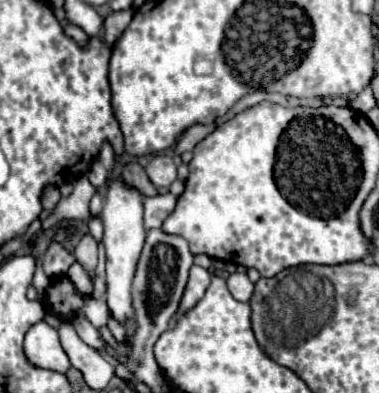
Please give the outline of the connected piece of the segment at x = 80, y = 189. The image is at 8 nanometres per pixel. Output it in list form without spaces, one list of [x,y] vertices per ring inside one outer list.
[[[86,175],[78,177],[72,185],[74,185],[74,191],[68,197],[62,197],[58,201],[56,209],[52,211],[52,215],[48,215],[48,219],[42,221],[42,231],[54,227],[58,221],[62,221],[62,219],[68,217],[68,219],[84,221],[88,225],[88,231],[94,237],[94,241],[100,243],[102,241],[102,221],[96,219],[96,217],[92,217],[90,209],[88,209],[90,199],[92,199],[92,195],[94,195],[96,189],[92,187],[92,183],[88,181]]]

